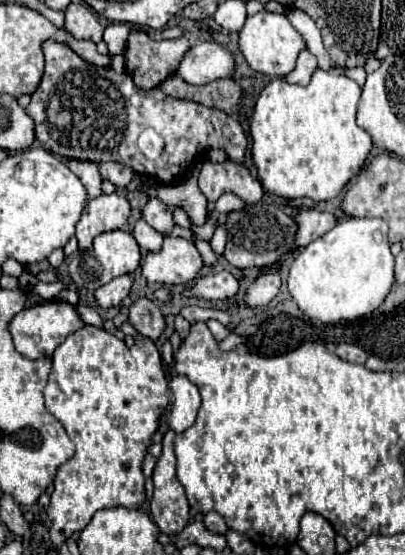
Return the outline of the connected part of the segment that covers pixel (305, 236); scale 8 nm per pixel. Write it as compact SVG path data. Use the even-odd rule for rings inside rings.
M304 209L296 215L296 223L298 229L294 237L294 249L302 249L314 239L322 237L326 231L330 231L330 227L334 227L336 223L336 215L322 213L316 209Z

